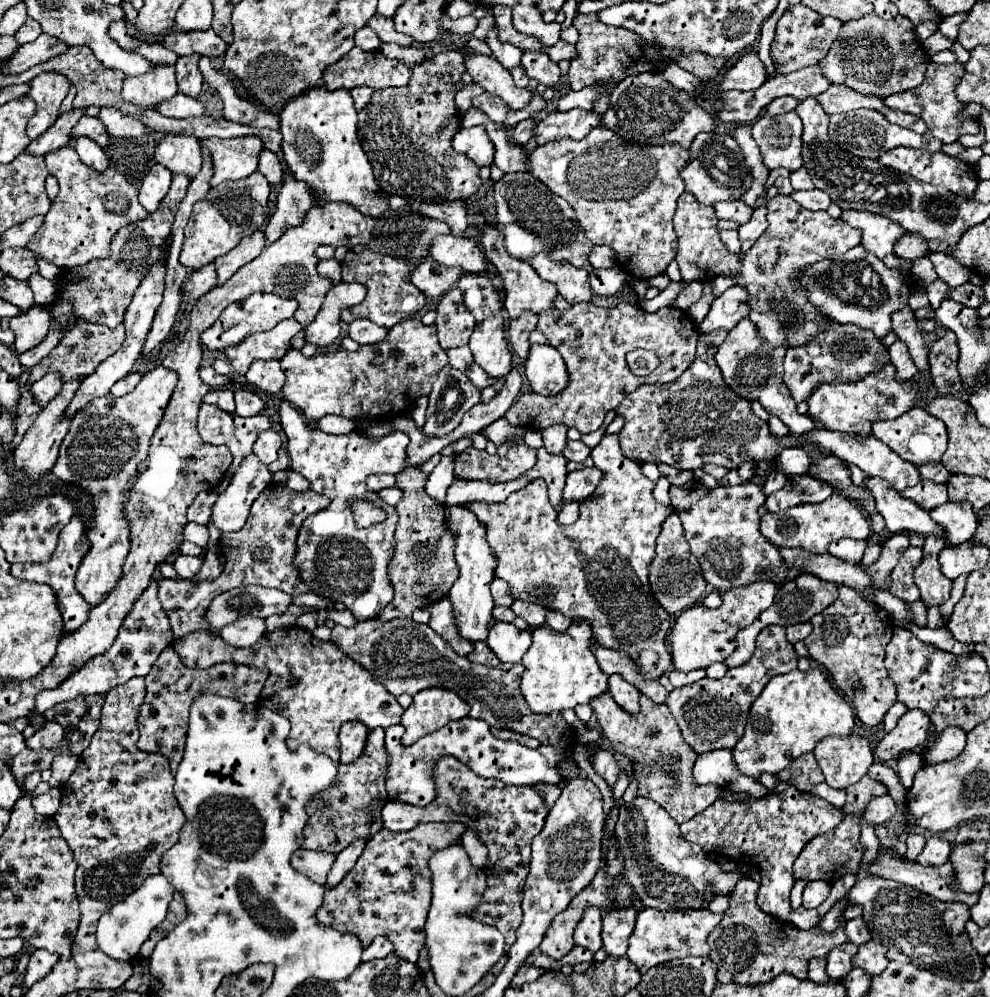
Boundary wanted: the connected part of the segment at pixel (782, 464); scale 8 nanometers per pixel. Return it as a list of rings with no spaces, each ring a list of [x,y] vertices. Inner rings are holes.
[[[786,448],[782,452],[782,456],[776,460],[778,468],[786,474],[786,476],[794,476],[794,474],[804,474],[804,470],[808,470],[810,466],[810,458],[806,454],[806,450],[802,448]]]

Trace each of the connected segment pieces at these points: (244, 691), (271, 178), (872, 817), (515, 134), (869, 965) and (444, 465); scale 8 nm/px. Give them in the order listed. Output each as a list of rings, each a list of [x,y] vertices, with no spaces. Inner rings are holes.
[[[166,648],[158,656],[150,674],[146,676],[146,698],[144,704],[140,706],[140,716],[138,716],[138,726],[140,726],[138,748],[144,752],[160,752],[162,756],[166,756],[172,774],[176,774],[184,752],[188,710],[192,706],[192,700],[196,700],[202,694],[218,694],[218,696],[236,698],[244,704],[252,704],[258,700],[266,678],[268,678],[268,670],[256,670],[236,664],[216,664],[206,670],[194,670],[184,666],[180,658],[174,656],[174,650]]]
[[[266,148],[260,152],[258,170],[266,176],[266,180],[270,184],[280,184],[284,178],[284,166],[282,166],[280,158],[272,150],[266,150]]]
[[[890,794],[886,796],[878,796],[878,798],[872,798],[870,800],[870,806],[866,806],[866,820],[872,822],[872,824],[884,824],[886,820],[894,818],[898,812],[896,808],[896,802],[892,800]]]
[[[530,118],[518,122],[510,132],[510,140],[518,146],[524,146],[532,136],[534,136],[534,120],[530,120]]]
[[[866,942],[860,946],[858,954],[854,956],[854,966],[862,968],[866,974],[870,976],[876,976],[880,972],[884,972],[884,968],[888,966],[888,960],[886,960],[886,948],[882,944],[876,944],[876,942]]]
[[[442,458],[442,462],[436,464],[436,468],[428,474],[426,480],[426,492],[440,504],[444,504],[446,488],[452,484],[454,478],[454,460],[452,458]]]

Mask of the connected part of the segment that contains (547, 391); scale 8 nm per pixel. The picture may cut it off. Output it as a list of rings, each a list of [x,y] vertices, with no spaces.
[[[532,344],[526,360],[526,378],[534,392],[544,396],[558,394],[568,382],[560,352],[550,344]]]

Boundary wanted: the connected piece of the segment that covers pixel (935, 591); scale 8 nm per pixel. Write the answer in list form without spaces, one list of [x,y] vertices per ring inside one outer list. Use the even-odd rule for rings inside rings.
[[[926,536],[922,546],[924,556],[918,564],[918,570],[914,570],[914,582],[926,606],[932,606],[932,604],[940,606],[950,596],[952,582],[940,572],[940,564],[938,564],[938,554],[942,548],[944,548],[942,538]]]

